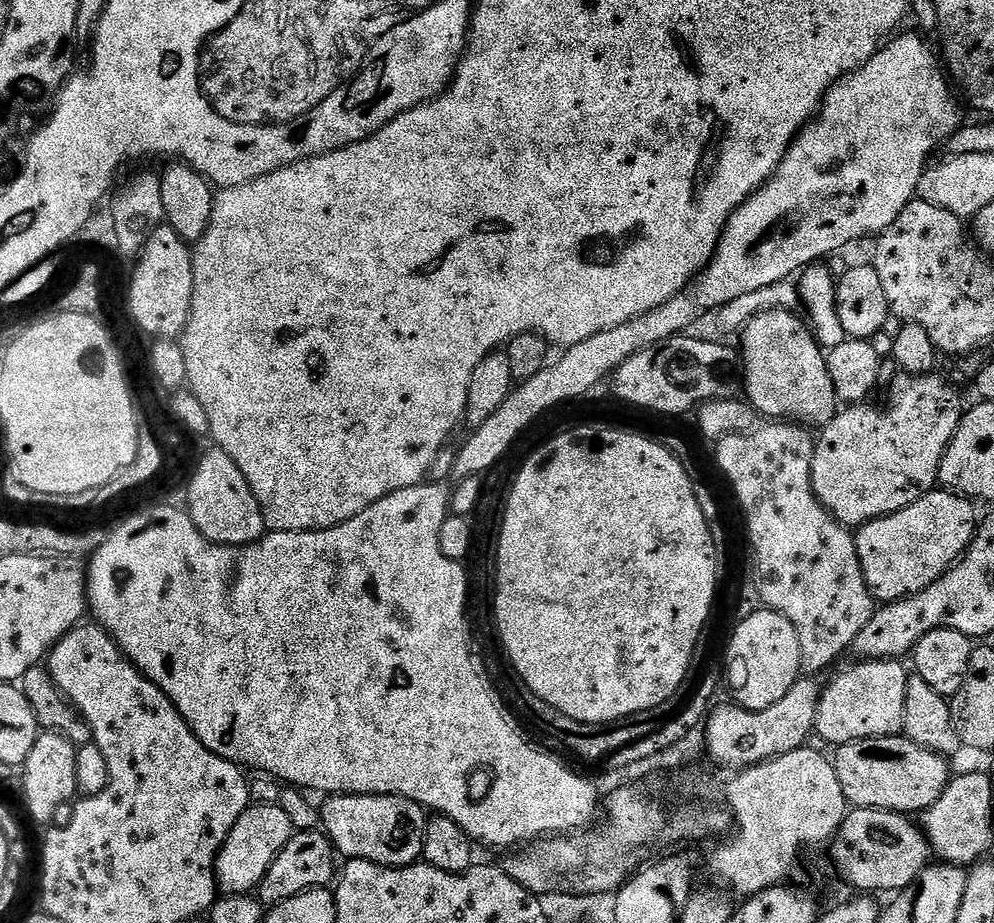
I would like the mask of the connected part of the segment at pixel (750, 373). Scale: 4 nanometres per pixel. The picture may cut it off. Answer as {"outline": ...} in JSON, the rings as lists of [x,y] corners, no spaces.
{"outline":[[[774,309],[759,314],[745,326],[738,344],[738,352],[742,357],[742,392],[761,417],[768,416],[764,418],[776,422],[791,422],[809,430],[823,430],[837,414],[838,399],[828,373],[825,353],[805,321],[800,321],[796,316],[793,311]]]}

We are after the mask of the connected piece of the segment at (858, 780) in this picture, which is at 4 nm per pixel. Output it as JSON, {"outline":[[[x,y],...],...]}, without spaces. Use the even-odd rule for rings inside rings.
{"outline":[[[903,734],[855,740],[839,745],[835,752],[832,771],[852,808],[922,814],[938,802],[950,779],[949,761],[941,753],[923,748]]]}

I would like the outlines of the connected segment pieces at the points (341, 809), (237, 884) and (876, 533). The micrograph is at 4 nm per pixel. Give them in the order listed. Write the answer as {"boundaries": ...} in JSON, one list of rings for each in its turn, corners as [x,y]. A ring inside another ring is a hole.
{"boundaries":[[[[336,794],[322,804],[322,828],[332,847],[348,860],[368,860],[383,868],[407,868],[424,855],[426,812],[405,796]]],[[[253,803],[234,822],[234,830],[220,847],[216,855],[216,883],[225,893],[248,894],[259,889],[266,870],[274,862],[274,858],[288,844],[294,835],[290,818],[286,818],[286,810],[280,808],[279,803],[256,804]]],[[[933,490],[894,514],[859,525],[855,533],[858,562],[873,597],[880,602],[905,600],[943,576],[972,544],[978,527],[975,506],[955,492]]]]}

